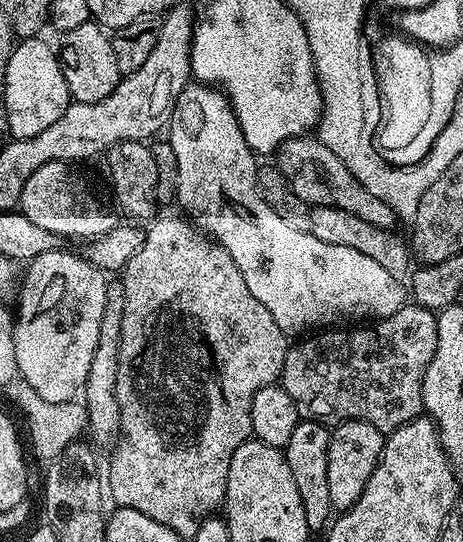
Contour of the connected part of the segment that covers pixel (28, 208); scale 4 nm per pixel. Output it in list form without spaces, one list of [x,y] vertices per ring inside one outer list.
[[[71,162],[42,164],[42,168],[38,168],[38,172],[30,176],[30,180],[26,180],[26,188],[22,188],[18,210],[26,216],[26,220],[38,224],[38,228],[46,228],[46,232],[54,232],[65,240],[100,238],[117,226],[117,211],[111,205],[103,206],[92,195],[83,172],[76,169],[80,168]]]

